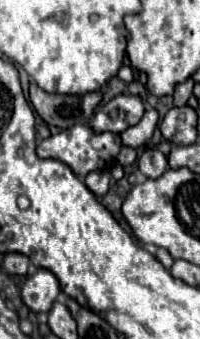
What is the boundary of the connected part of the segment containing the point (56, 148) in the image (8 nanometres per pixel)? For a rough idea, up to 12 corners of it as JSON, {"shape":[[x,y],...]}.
{"shape":[[69,128],[41,140],[39,158],[61,160],[79,178],[109,168],[119,134]]}

